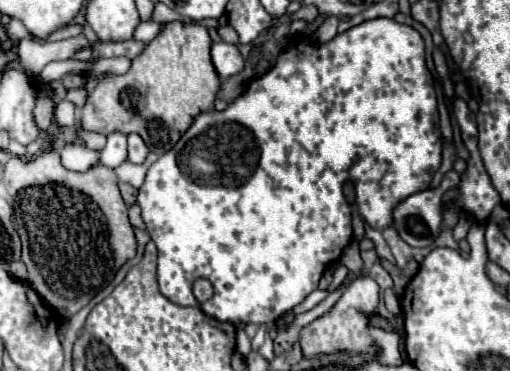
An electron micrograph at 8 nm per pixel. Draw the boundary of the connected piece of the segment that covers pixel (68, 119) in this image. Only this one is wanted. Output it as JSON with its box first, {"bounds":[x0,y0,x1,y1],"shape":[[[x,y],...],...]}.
{"bounds":[54,101,78,125],"shape":[[[60,101],[54,111],[54,119],[58,125],[74,125],[78,119],[78,107],[72,105],[70,101]]]}

